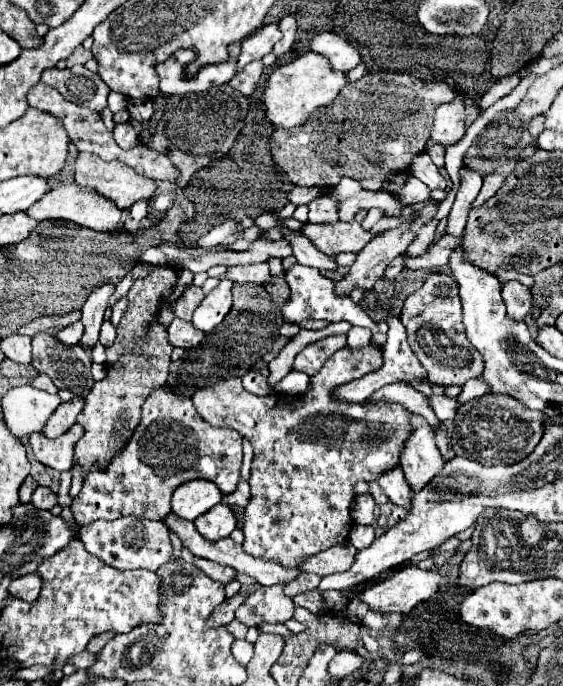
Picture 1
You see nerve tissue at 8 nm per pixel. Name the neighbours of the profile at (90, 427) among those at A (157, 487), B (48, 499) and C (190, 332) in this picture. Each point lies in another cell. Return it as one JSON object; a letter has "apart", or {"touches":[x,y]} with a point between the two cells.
{"A":{"touches":[129,439]},"B":"apart","C":{"touches":[167,339]}}

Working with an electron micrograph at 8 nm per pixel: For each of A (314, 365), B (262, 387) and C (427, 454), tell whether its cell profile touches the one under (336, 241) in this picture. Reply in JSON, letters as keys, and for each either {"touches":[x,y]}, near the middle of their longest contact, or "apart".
{"A":"apart","B":"apart","C":"apart"}

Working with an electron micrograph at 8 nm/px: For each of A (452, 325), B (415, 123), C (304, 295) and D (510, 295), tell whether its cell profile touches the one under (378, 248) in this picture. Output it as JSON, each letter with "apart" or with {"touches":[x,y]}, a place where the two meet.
{"A":"apart","B":"apart","C":{"touches":[335,293]},"D":"apart"}

